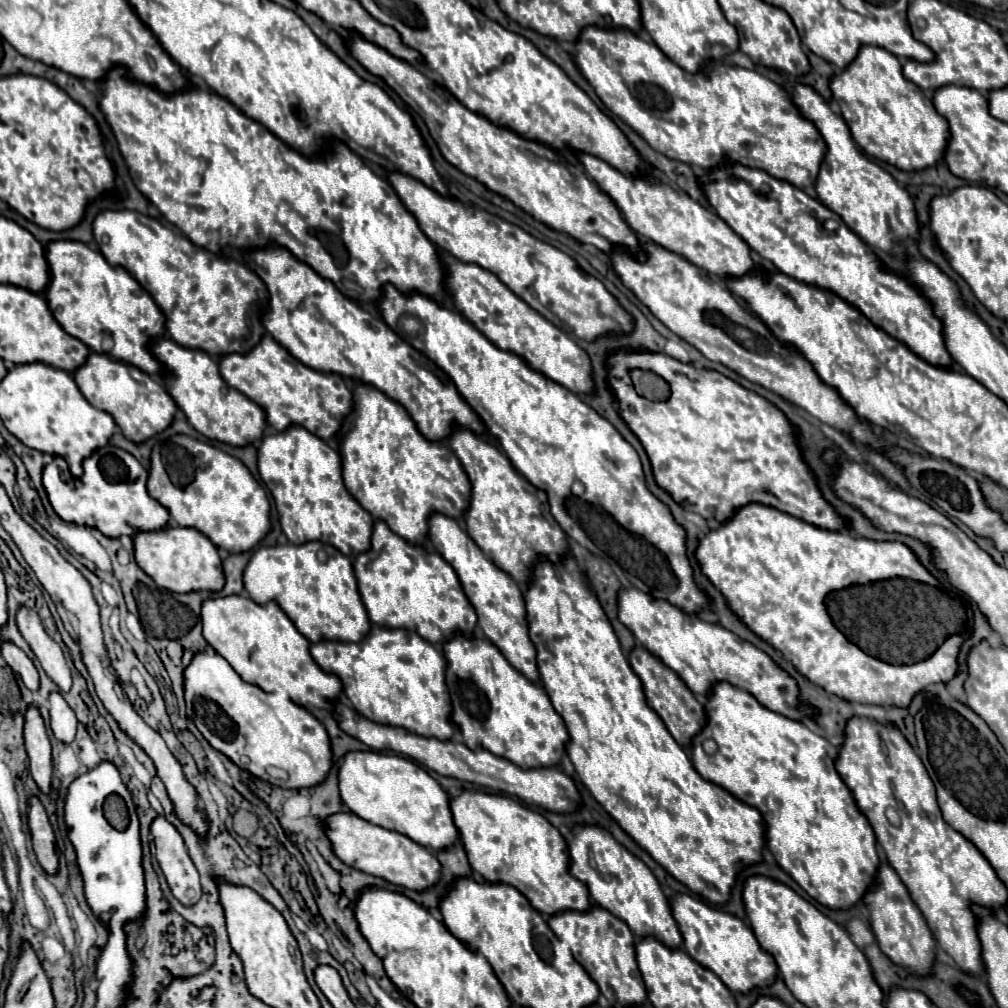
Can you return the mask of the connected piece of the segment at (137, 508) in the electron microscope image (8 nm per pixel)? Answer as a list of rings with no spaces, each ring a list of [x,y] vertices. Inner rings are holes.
[[[104,446],[84,460],[82,478],[72,478],[66,460],[62,456],[56,456],[50,464],[46,464],[42,484],[54,512],[62,520],[90,526],[100,530],[104,536],[118,538],[122,534],[134,536],[142,530],[160,530],[168,524],[170,514],[148,494],[146,478],[148,472],[132,454],[116,446]]]

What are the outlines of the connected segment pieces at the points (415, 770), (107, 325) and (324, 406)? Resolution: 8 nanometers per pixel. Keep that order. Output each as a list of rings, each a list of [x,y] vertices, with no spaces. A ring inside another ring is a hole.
[[[370,750],[346,752],[338,770],[338,788],[342,802],[350,812],[376,826],[400,832],[422,846],[430,846],[434,852],[448,848],[458,838],[448,806],[448,794],[412,760]]]
[[[54,240],[46,244],[50,282],[46,302],[60,326],[82,340],[90,350],[104,352],[120,362],[132,362],[148,374],[162,374],[162,366],[150,352],[150,342],[164,332],[164,316],[152,296],[120,266],[110,266],[106,258],[76,240]]]
[[[264,334],[262,340],[246,354],[234,352],[220,356],[220,376],[228,386],[256,402],[266,412],[266,422],[278,432],[298,424],[312,430],[318,438],[328,440],[340,430],[342,418],[352,410],[352,390],[340,374],[326,374],[304,366],[270,334]]]

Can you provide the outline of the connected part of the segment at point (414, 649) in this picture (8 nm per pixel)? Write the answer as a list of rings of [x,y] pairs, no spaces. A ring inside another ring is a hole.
[[[372,624],[360,642],[316,642],[310,644],[310,654],[324,672],[340,678],[346,698],[360,716],[438,740],[454,736],[456,726],[450,722],[452,710],[444,682],[444,656],[416,632]]]

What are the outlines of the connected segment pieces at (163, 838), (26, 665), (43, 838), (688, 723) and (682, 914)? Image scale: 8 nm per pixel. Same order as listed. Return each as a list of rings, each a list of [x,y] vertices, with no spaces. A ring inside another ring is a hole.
[[[158,816],[152,822],[150,830],[154,836],[154,844],[156,844],[158,864],[172,888],[172,894],[184,906],[196,904],[202,896],[200,880],[198,880],[198,872],[186,852],[182,836],[164,816]]]
[[[4,644],[2,646],[2,656],[8,662],[8,666],[22,678],[22,682],[30,688],[30,690],[38,690],[40,688],[40,678],[38,678],[38,670],[32,664],[32,660],[14,644]]]
[[[36,798],[30,800],[28,826],[30,826],[32,846],[34,846],[38,864],[48,874],[56,874],[58,872],[58,854],[54,848],[54,832],[52,832],[52,826],[48,822],[48,816],[46,816],[40,800],[36,800]]]
[[[634,646],[630,656],[628,656],[628,662],[630,662],[632,670],[636,672],[636,676],[640,678],[640,682],[644,686],[644,694],[648,698],[648,704],[662,718],[662,722],[668,728],[668,732],[674,736],[674,740],[678,744],[690,746],[690,740],[706,724],[704,706],[694,698],[694,694],[688,690],[688,686],[678,678],[678,674],[672,672],[668,666],[664,666],[664,662],[660,662],[660,658],[652,656],[646,648]]]
[[[690,894],[670,896],[674,920],[684,938],[684,950],[704,968],[712,970],[732,992],[750,992],[754,986],[768,986],[776,978],[774,958],[762,950],[750,926],[734,914],[722,912]]]

